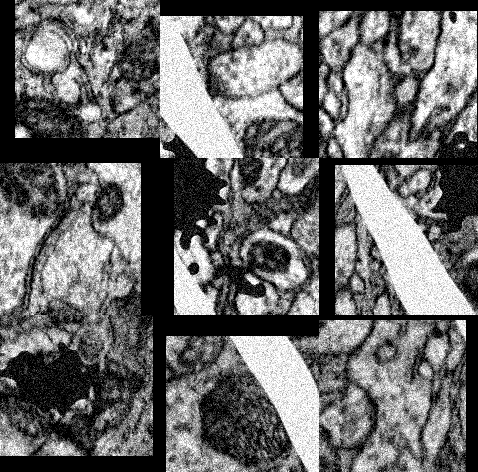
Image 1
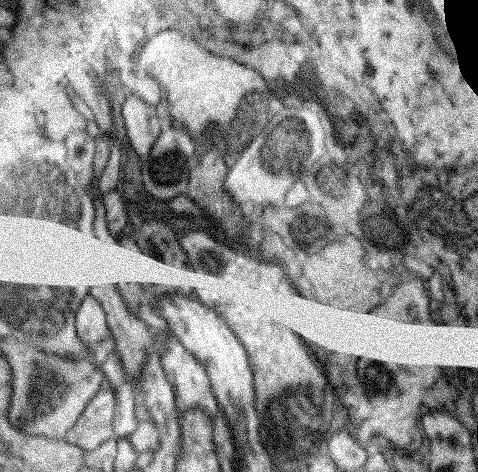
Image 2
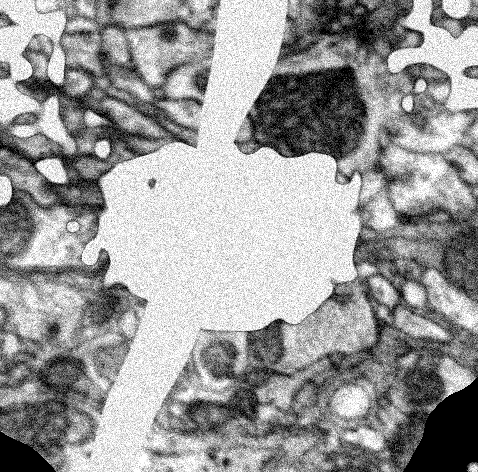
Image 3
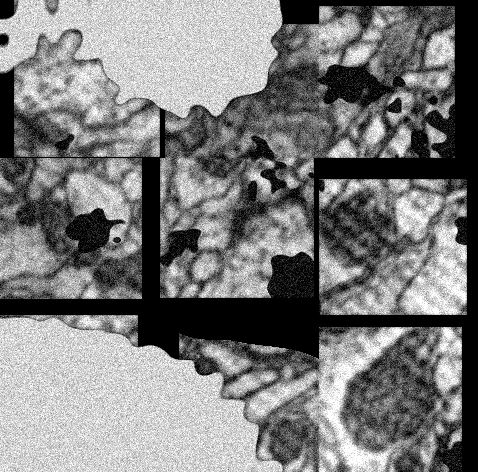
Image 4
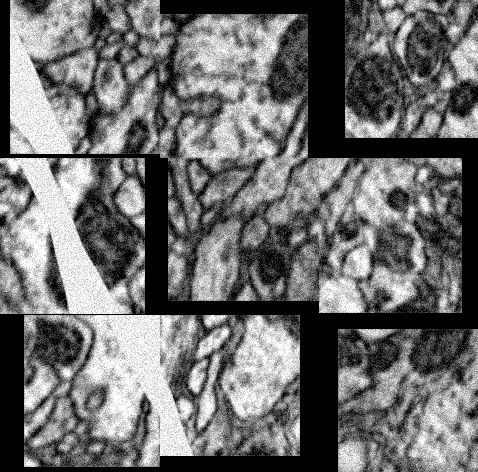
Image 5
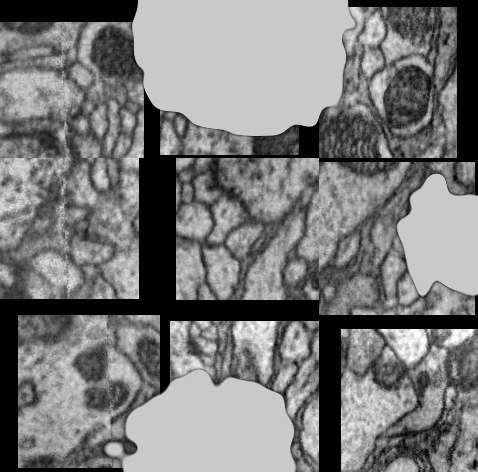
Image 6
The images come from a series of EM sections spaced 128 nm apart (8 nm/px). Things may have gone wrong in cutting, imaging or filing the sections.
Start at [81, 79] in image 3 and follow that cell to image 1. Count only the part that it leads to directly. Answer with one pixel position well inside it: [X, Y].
[375, 30]

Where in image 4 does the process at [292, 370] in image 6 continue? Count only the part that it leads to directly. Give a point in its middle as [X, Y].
[434, 82]

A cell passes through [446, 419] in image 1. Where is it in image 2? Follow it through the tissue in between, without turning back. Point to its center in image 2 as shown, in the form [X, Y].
[87, 88]

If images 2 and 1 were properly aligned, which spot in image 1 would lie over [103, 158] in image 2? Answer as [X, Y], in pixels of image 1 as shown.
[206, 265]

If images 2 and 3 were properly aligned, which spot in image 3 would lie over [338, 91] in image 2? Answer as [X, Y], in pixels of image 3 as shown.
[222, 424]

